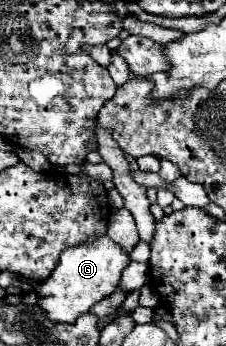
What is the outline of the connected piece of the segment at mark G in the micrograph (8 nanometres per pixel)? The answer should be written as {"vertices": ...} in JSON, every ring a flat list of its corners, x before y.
{"vertices":[[99,235,93,241,67,249,61,253,61,261,57,269,53,269,51,277,47,277,35,289,39,295,37,307,45,309,45,315,51,321,73,325,79,315,87,313,97,301,109,297,117,289,121,273,129,263,131,263,129,255,107,235]]}

